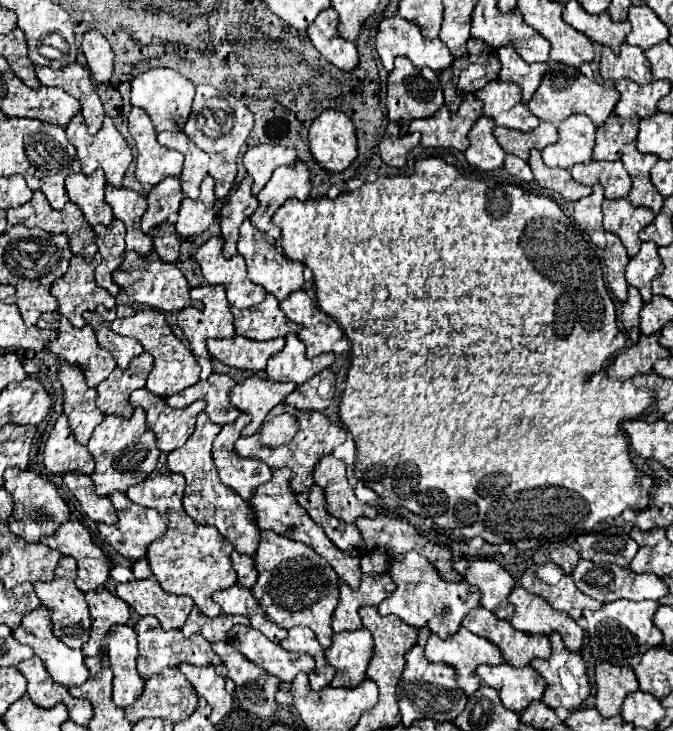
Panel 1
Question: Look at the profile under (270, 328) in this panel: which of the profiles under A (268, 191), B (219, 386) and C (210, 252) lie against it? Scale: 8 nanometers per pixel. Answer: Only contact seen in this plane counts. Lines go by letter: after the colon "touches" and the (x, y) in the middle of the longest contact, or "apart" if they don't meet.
A: apart
B: apart
C: touches (251, 306)

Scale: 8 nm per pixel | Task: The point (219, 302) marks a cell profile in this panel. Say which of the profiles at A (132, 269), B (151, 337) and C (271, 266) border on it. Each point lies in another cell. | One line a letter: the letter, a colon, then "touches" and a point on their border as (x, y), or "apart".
A: touches (186, 307)
B: touches (195, 358)
C: apart

